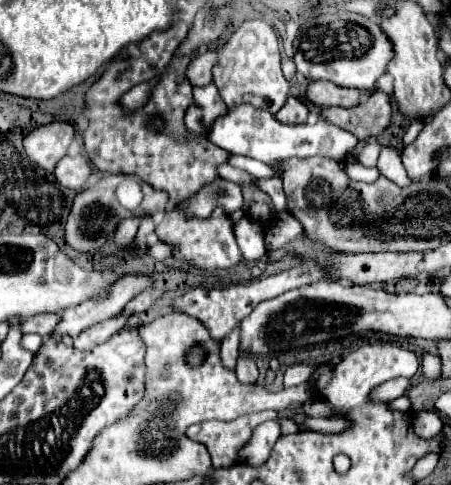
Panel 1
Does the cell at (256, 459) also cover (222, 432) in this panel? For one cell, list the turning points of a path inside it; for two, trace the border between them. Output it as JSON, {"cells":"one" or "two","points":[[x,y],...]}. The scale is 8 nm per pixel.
{"cells":"two","points":[[239,461],[241,449],[251,440],[252,432],[261,423],[270,420],[276,421],[280,425],[282,434]]}

